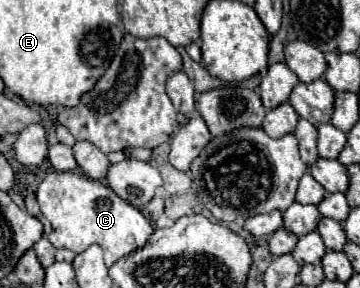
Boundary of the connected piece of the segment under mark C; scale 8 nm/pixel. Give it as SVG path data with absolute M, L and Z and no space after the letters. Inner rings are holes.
M78 171L48 173L36 189L36 199L42 215L52 227L48 239L56 249L66 247L74 253L80 253L88 245L96 243L104 249L104 259L108 267L134 249L142 247L154 231L150 221L136 207L120 199L108 185L90 179Z

